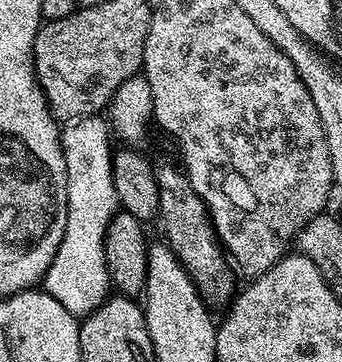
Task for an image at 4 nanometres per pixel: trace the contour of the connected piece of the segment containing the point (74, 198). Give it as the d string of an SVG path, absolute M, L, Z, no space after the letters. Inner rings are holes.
M99 115L81 117L78 121L64 124L61 136L67 172L67 230L57 247L57 255L53 255L53 263L44 275L41 285L46 293L53 295L53 299L57 299L57 303L61 303L61 307L65 307L65 311L72 313L77 319L82 319L93 312L102 301L107 300L109 290L112 288L111 276L107 274L105 267L103 240L109 223L115 218L119 209L119 199L113 187L113 171L111 170L113 144L111 145L112 138L109 136L108 122Z

